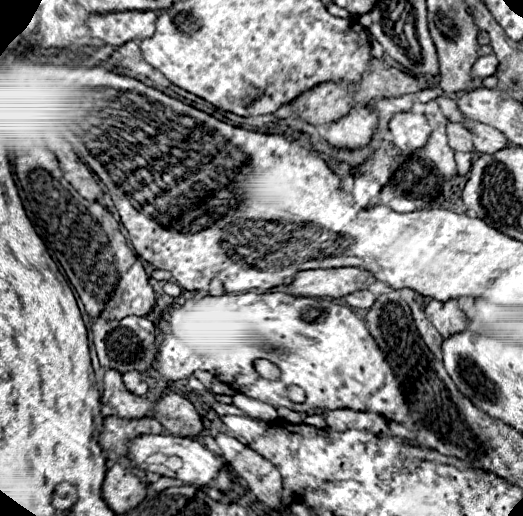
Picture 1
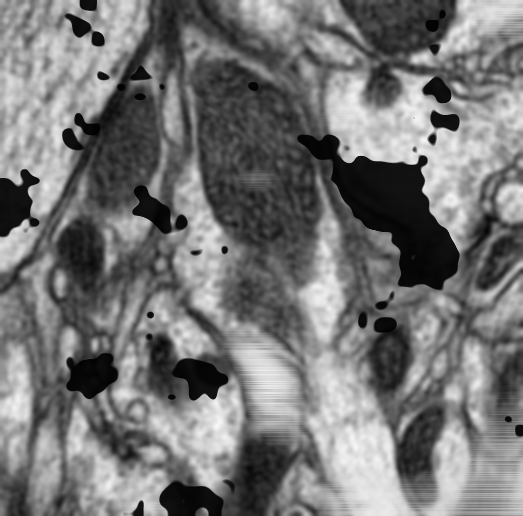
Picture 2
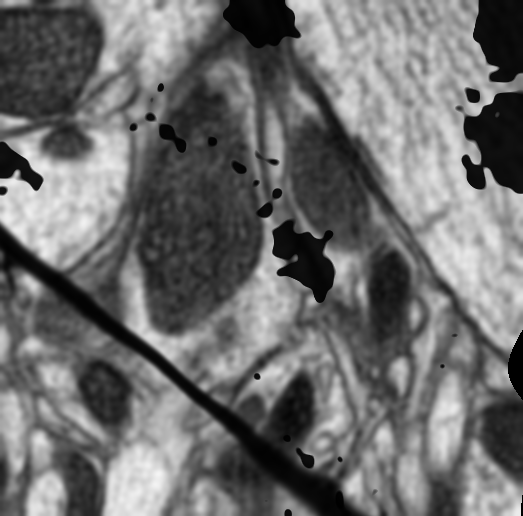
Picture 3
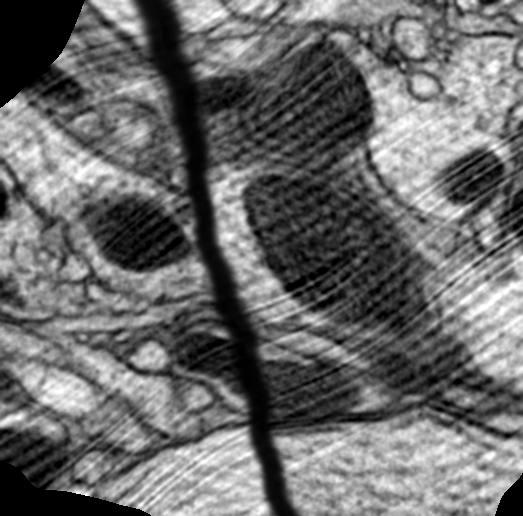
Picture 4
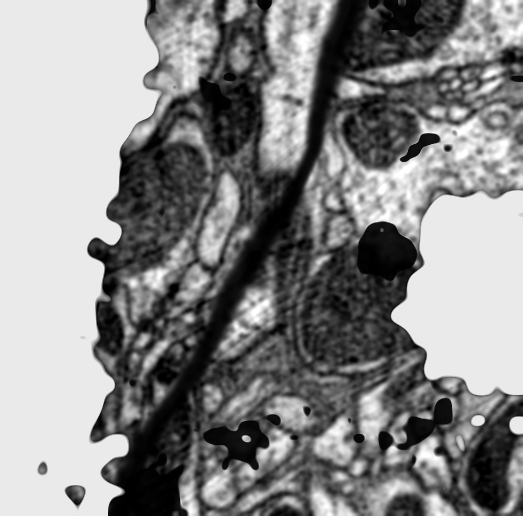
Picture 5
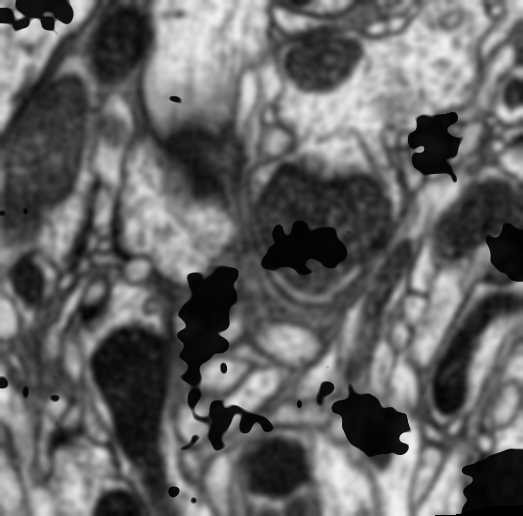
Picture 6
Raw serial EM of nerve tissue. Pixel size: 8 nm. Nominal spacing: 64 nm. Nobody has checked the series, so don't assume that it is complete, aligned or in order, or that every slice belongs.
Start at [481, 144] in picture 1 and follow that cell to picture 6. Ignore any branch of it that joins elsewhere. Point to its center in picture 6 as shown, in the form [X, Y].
[404, 391]

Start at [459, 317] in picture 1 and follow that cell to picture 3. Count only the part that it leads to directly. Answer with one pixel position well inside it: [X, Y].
[199, 501]

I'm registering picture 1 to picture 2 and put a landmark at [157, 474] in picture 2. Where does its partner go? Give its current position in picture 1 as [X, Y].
[357, 437]

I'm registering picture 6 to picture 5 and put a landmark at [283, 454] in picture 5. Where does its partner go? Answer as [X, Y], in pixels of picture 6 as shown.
[276, 386]

